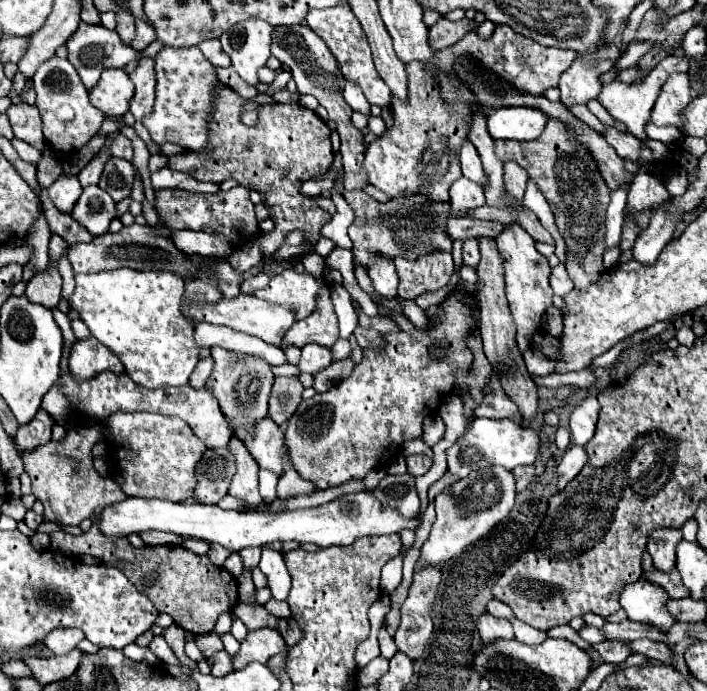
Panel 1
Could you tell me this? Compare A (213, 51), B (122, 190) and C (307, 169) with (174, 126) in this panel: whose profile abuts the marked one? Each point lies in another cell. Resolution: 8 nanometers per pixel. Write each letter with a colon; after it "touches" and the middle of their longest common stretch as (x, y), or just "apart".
A: touches (205, 57)
B: apart
C: touches (207, 124)

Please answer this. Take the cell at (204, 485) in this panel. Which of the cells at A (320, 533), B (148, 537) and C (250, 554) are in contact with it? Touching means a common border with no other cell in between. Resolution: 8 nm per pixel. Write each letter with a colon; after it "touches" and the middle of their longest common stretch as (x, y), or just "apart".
A: touches (203, 502)
B: apart
C: apart

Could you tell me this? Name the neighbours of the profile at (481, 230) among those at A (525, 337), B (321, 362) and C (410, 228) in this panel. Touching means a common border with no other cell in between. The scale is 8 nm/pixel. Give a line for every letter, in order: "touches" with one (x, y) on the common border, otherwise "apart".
A: touches (499, 231)
B: apart
C: touches (445, 230)

